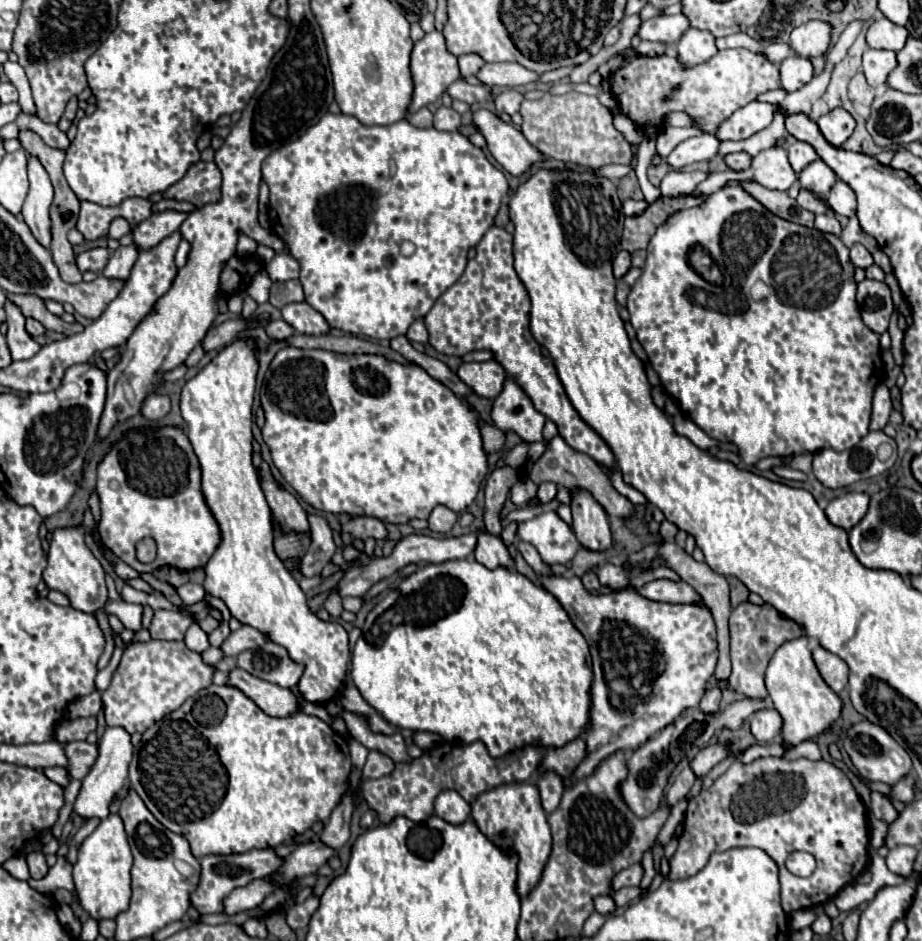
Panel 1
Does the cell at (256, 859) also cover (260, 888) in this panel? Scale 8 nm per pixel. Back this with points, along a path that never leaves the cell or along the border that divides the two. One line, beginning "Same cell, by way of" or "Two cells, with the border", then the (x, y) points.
Two cells, with the border (224, 913), (224, 903), (227, 896), (231, 895), (231, 892), (234, 892), (237, 888), (247, 887), (255, 880), (271, 878)

